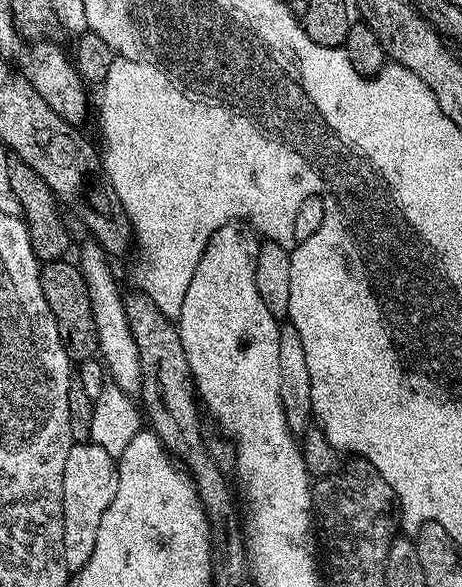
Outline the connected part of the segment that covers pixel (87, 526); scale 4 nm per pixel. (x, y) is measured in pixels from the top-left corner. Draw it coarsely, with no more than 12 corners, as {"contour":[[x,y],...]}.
{"contour":[[73,443],[62,478],[62,554],[90,562],[118,490],[117,461]]}

